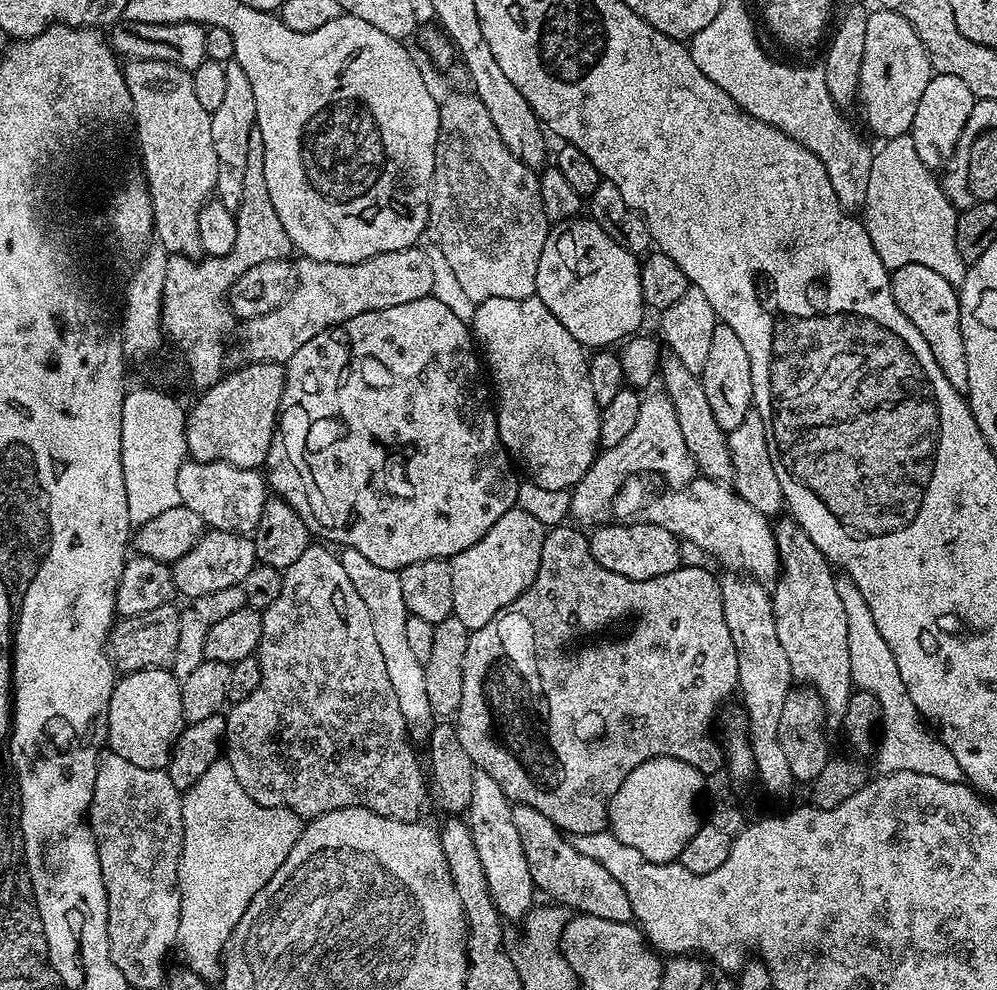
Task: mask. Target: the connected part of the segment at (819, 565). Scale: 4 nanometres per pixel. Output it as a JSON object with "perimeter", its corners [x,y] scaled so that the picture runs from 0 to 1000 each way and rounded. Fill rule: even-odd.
{"perimeter":[[[779,524],[776,536],[784,563],[784,577],[776,590],[778,598],[776,594],[773,599],[780,648],[784,648],[784,657],[788,657],[795,688],[815,695],[831,720],[846,721],[851,715],[857,692],[853,681],[849,616],[839,595],[840,579],[798,525]]]}

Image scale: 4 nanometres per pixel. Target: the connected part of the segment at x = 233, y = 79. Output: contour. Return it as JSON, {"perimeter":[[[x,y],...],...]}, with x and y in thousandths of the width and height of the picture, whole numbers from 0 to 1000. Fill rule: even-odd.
{"perimeter":[[[237,60],[225,66],[227,71],[227,92],[223,107],[215,111],[211,123],[211,139],[215,139],[215,156],[219,156],[219,180],[215,191],[216,197],[227,208],[227,212],[236,215],[243,204],[243,183],[247,174],[247,156],[251,149],[251,131],[257,128],[257,108],[255,107],[255,87],[247,79],[247,71]]]}

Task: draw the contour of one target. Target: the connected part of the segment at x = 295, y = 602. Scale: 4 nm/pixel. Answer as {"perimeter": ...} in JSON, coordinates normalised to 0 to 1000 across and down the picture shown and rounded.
{"perimeter":[[[310,552],[295,568],[295,572],[284,575],[283,594],[279,604],[273,611],[264,615],[261,627],[263,640],[261,651],[257,654],[256,662],[261,669],[261,688],[255,701],[251,701],[243,709],[233,711],[227,719],[227,741],[225,756],[227,766],[235,778],[235,786],[243,790],[243,798],[268,816],[289,816],[296,824],[316,826],[325,820],[334,820],[340,816],[366,816],[372,820],[383,822],[396,828],[418,827],[417,819],[421,811],[427,808],[427,780],[417,769],[417,760],[411,753],[405,752],[405,722],[399,717],[399,705],[395,705],[395,693],[391,693],[391,681],[387,681],[387,665],[383,665],[383,657],[379,653],[379,643],[375,640],[375,628],[371,628],[371,616],[367,616],[367,608],[355,596],[347,576],[343,576],[340,561],[332,553]]]}

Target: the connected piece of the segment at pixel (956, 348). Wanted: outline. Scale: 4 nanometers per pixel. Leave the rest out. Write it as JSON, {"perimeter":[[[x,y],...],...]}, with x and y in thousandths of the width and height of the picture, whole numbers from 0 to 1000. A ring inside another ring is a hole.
{"perimeter":[[[905,269],[894,276],[897,305],[901,305],[901,313],[909,317],[921,329],[921,337],[929,341],[929,349],[933,349],[933,358],[937,358],[937,366],[945,370],[945,378],[964,398],[970,397],[973,390],[973,370],[969,364],[969,345],[965,345],[965,329],[963,328],[963,301],[960,292],[945,277],[933,273],[933,269]]]}

